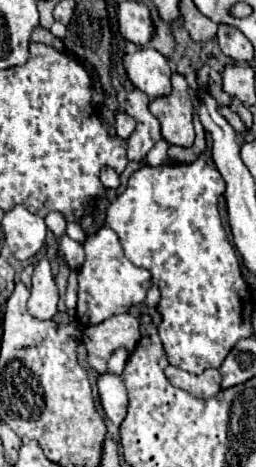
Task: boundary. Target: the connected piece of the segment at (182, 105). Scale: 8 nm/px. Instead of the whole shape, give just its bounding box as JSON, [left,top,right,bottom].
[150,76,194,146]

